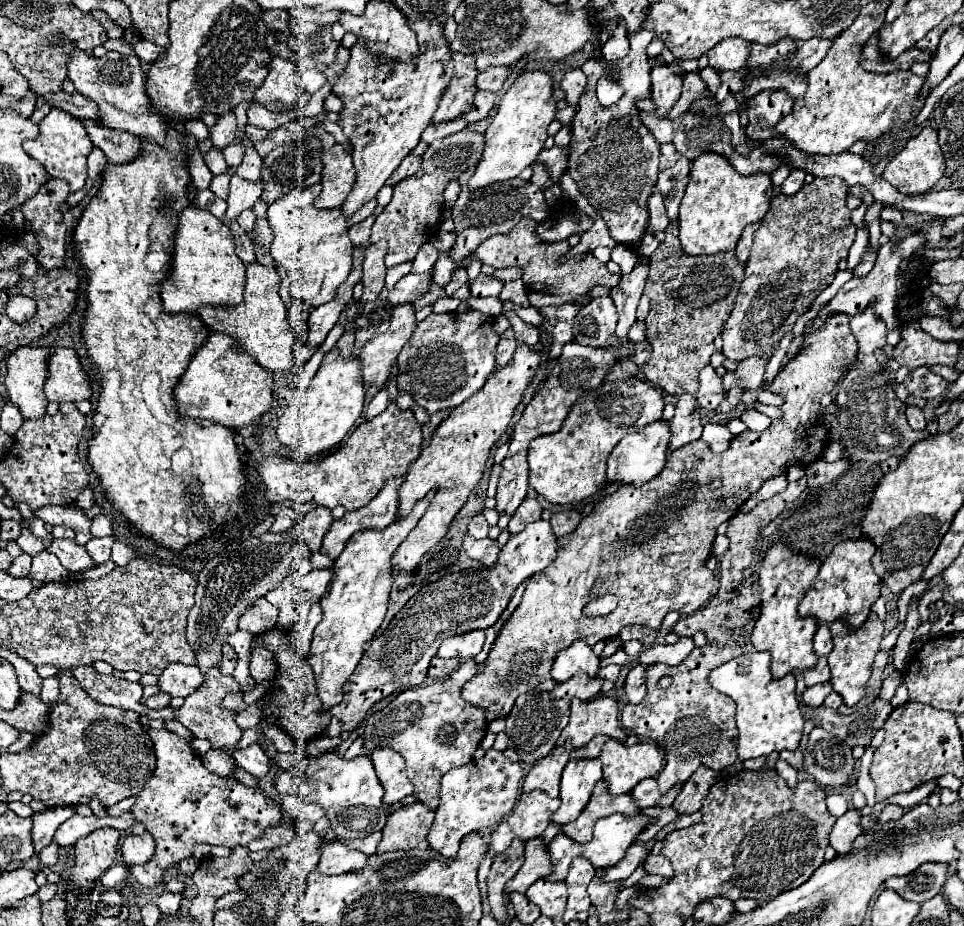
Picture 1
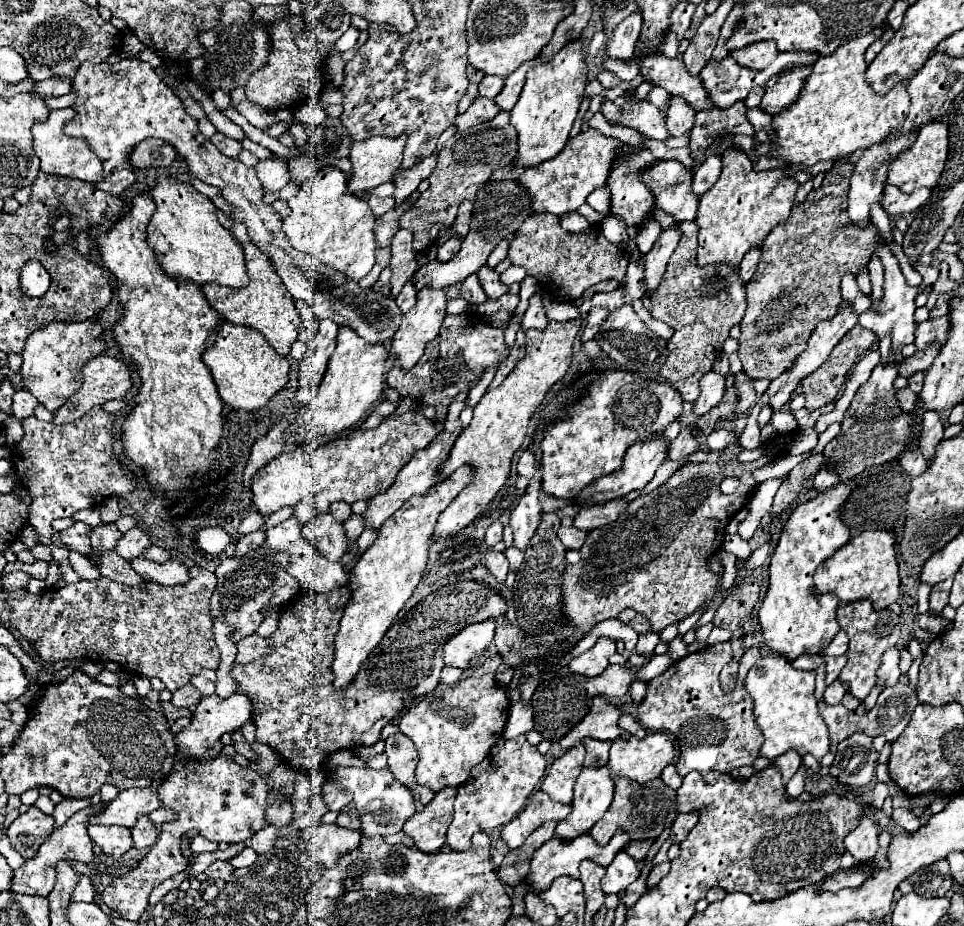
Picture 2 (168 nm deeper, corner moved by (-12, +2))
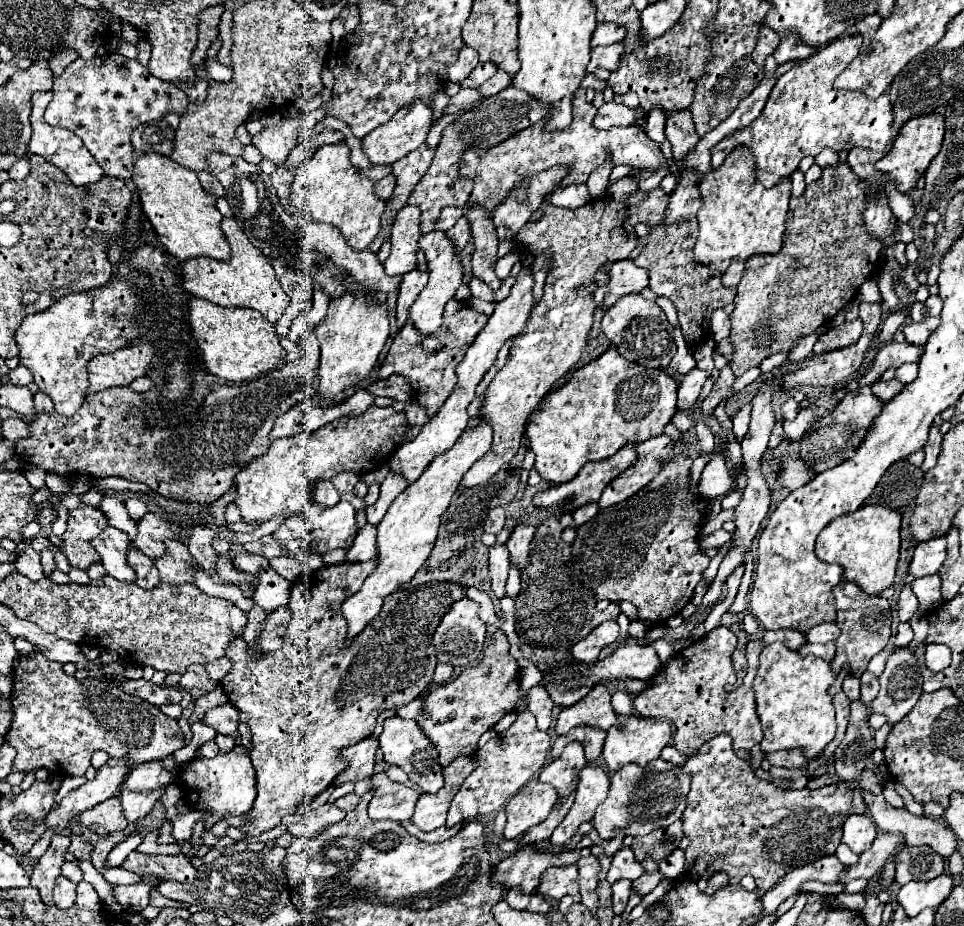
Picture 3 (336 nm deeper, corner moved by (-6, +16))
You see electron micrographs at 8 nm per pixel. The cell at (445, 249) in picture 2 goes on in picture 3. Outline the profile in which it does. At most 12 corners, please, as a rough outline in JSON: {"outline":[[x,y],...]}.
{"outline":[[463,216],[453,228],[447,238],[461,250],[471,242],[469,224]]}

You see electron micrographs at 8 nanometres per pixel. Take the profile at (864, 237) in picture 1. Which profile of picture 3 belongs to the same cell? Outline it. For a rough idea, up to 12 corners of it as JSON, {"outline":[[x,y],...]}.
{"outline":[[867,278],[859,286],[859,300],[881,300],[875,280]]}

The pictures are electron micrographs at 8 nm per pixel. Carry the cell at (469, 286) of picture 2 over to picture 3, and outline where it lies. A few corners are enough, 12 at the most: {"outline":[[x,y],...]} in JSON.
{"outline":[[471,276],[469,290],[481,300],[495,302],[493,290],[477,276]]}

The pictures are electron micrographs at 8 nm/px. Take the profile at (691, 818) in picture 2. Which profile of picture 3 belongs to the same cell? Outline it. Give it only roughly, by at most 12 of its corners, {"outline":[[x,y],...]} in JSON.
{"outline":[[681,820],[635,838],[631,850],[661,860],[683,838]]}

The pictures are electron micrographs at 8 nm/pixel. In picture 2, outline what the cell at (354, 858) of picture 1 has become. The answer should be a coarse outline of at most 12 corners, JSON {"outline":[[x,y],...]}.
{"outline":[[319,824],[301,832],[305,852],[333,866],[359,846],[359,830]]}

